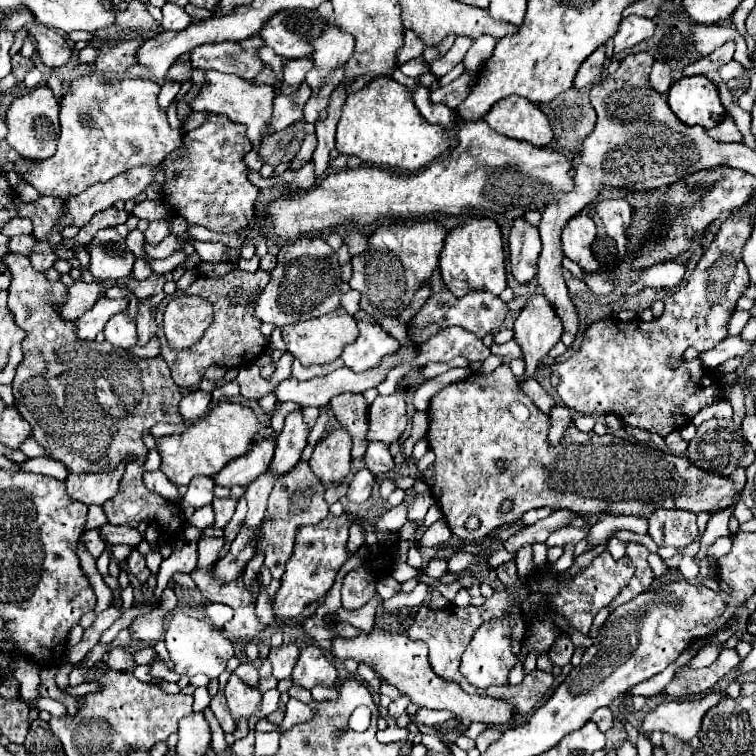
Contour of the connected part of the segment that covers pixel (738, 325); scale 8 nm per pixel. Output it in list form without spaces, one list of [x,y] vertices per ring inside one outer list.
[[[735,311],[733,315],[731,315],[731,319],[729,319],[729,325],[727,325],[727,337],[731,337],[731,335],[739,335],[741,331],[743,331],[743,327],[745,327],[745,323],[749,321],[749,311]]]

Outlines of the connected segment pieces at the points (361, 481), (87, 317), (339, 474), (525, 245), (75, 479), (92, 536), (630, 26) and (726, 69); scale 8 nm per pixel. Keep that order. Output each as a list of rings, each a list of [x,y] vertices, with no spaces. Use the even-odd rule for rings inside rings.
[[[361,469],[353,475],[351,483],[349,483],[349,491],[347,491],[347,497],[351,503],[363,503],[369,499],[371,495],[371,489],[373,489],[373,483],[375,483],[375,475],[369,471],[369,469]]]
[[[99,299],[99,303],[95,303],[89,311],[85,311],[77,321],[77,337],[79,339],[95,339],[97,333],[103,331],[107,319],[115,313],[123,313],[127,309],[127,301],[125,299]]]
[[[339,425],[337,429],[329,431],[313,449],[309,459],[311,471],[325,483],[341,483],[351,465],[351,435],[349,431]]]
[[[517,219],[509,233],[509,263],[511,273],[519,283],[527,283],[535,277],[537,257],[541,253],[541,239],[537,227]]]
[[[123,465],[111,473],[89,473],[89,475],[75,475],[71,473],[65,479],[67,495],[73,501],[81,501],[85,505],[103,505],[117,493],[119,479],[123,475]]]
[[[93,529],[93,531],[85,531],[81,535],[81,541],[85,545],[85,549],[97,559],[101,555],[101,551],[105,549],[105,543],[99,539],[99,529]]]
[[[635,15],[625,17],[619,25],[619,31],[613,37],[615,53],[631,49],[631,47],[639,45],[641,41],[649,39],[653,35],[653,29],[655,29],[655,23],[651,19],[643,19],[643,17],[635,17]]]
[[[731,61],[731,63],[723,65],[719,71],[721,71],[723,81],[731,81],[735,77],[747,77],[747,79],[751,79],[751,75],[747,73],[747,69],[741,63],[737,63],[737,61]]]

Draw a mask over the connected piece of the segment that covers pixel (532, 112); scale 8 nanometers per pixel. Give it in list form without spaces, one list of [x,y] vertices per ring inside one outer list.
[[[517,95],[495,103],[485,115],[485,121],[493,131],[505,137],[531,141],[535,147],[547,147],[553,141],[553,129],[543,111]]]

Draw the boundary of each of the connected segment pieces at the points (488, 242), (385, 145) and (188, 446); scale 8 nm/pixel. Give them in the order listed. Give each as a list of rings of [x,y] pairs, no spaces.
[[[467,219],[463,225],[453,229],[447,235],[439,255],[439,271],[447,289],[457,297],[463,297],[471,291],[489,291],[493,295],[501,295],[501,291],[507,287],[507,271],[497,223],[491,219]]]
[[[377,77],[367,87],[349,93],[337,125],[337,149],[357,155],[369,165],[397,171],[417,171],[449,147],[449,135],[439,125],[429,125],[417,111],[411,93],[391,77]]]
[[[223,401],[213,405],[213,409],[191,425],[181,435],[161,437],[157,439],[157,451],[161,455],[161,471],[173,481],[175,485],[189,485],[195,475],[217,475],[229,461],[243,457],[249,453],[257,431],[261,429],[259,417],[241,403]]]

